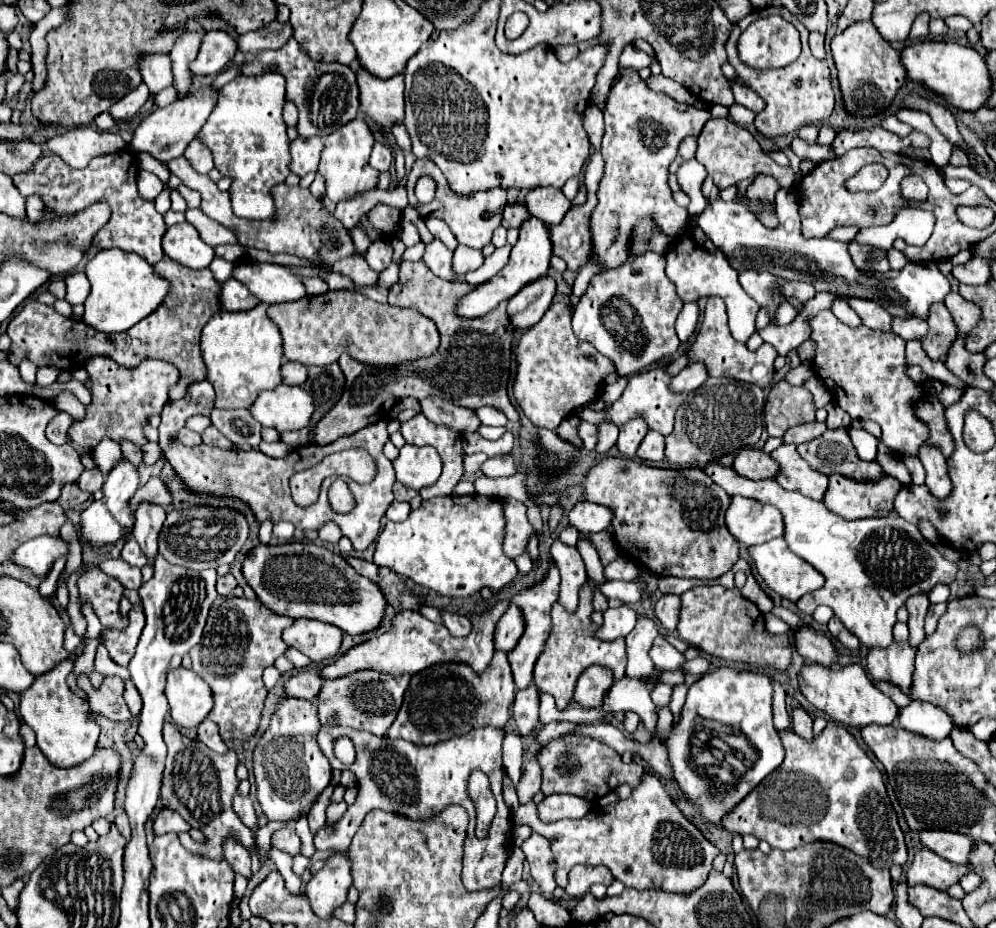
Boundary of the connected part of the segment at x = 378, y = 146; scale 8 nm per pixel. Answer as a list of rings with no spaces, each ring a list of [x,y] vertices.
[[[374,143],[372,147],[372,155],[370,155],[370,165],[378,171],[388,171],[392,163],[392,151],[390,147],[386,147],[384,143]]]

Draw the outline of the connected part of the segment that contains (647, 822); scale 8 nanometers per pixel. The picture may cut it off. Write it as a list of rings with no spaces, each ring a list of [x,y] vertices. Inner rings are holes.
[[[646,773],[640,785],[626,801],[590,811],[582,819],[560,819],[556,823],[540,821],[536,803],[520,805],[512,815],[516,825],[530,825],[534,833],[550,841],[556,861],[556,885],[564,887],[568,871],[576,863],[606,865],[614,879],[634,889],[662,889],[670,893],[690,893],[708,879],[712,859],[720,853],[672,803],[658,777]]]

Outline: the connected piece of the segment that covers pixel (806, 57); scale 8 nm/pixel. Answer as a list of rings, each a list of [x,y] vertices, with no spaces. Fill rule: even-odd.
[[[768,7],[768,9],[760,9],[760,11],[754,9],[746,19],[742,19],[740,23],[734,25],[734,29],[732,29],[732,33],[726,41],[726,53],[728,53],[728,63],[736,69],[736,77],[740,81],[744,81],[754,93],[758,93],[766,101],[766,107],[760,113],[756,113],[756,119],[754,119],[754,127],[756,127],[758,133],[762,133],[768,139],[776,139],[776,137],[788,135],[790,131],[800,129],[804,125],[818,125],[818,123],[828,121],[828,117],[834,109],[834,91],[832,91],[832,85],[830,85],[830,69],[828,69],[826,61],[820,61],[820,59],[812,57],[812,53],[808,49],[808,29],[804,29],[804,25],[800,25],[800,21],[796,21],[788,13],[788,9],[780,9],[780,7]],[[768,15],[780,15],[800,31],[802,55],[794,63],[790,63],[782,69],[756,71],[756,69],[750,69],[750,67],[740,63],[738,51],[736,51],[736,41],[740,37],[740,33],[750,23],[754,23],[756,19],[768,17]]]

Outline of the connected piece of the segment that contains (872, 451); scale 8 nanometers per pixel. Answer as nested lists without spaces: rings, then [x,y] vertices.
[[[850,427],[848,435],[850,435],[850,441],[856,447],[860,459],[866,459],[866,461],[874,461],[876,459],[876,449],[878,449],[876,437],[872,437],[868,431],[858,429],[858,427]]]

